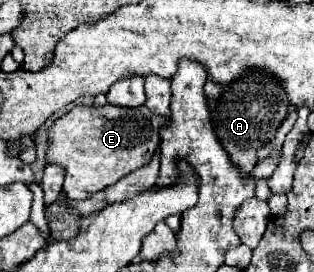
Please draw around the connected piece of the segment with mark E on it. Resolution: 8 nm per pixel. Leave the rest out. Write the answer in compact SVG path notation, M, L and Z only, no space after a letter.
M106 104L102 108L78 106L50 128L48 164L60 164L66 170L64 192L70 200L84 200L116 184L122 176L146 166L160 144L160 128L168 118L156 116L146 106L120 108Z

